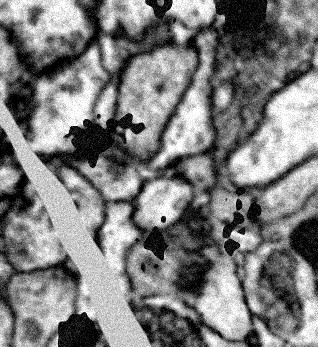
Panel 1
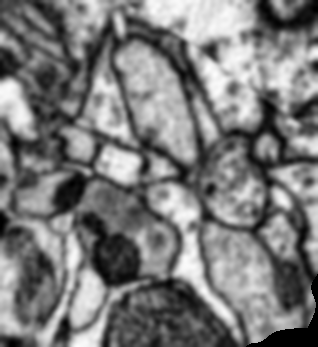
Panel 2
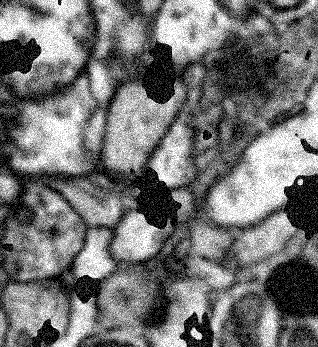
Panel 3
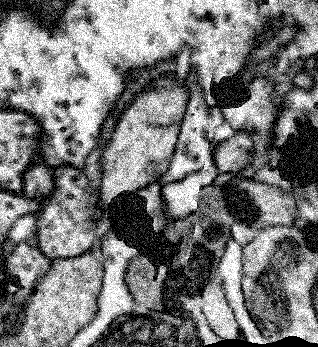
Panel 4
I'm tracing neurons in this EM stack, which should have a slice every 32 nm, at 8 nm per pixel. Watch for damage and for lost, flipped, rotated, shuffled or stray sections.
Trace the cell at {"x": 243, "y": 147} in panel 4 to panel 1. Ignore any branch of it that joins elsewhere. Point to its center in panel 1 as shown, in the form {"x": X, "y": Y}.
{"x": 198, "y": 170}

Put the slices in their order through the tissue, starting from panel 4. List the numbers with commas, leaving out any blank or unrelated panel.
4, 2, 1, 3

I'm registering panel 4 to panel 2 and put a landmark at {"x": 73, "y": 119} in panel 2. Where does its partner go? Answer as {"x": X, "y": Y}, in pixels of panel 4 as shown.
{"x": 233, "y": 129}

